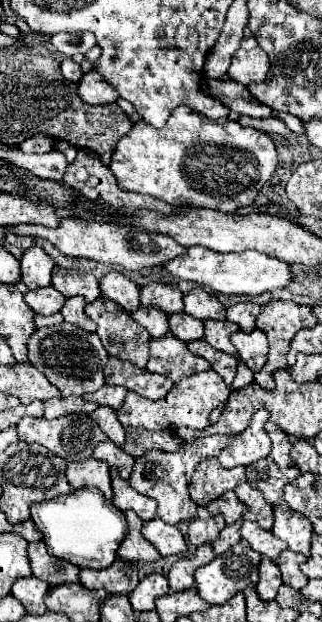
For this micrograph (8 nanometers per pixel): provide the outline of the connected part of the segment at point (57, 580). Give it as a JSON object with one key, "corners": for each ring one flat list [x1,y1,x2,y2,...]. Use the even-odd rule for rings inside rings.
{"corners":[[42,541,28,545,28,557,30,557,32,575,46,581,52,587,78,581,80,567,74,567,72,563,66,563,54,555,50,555]]}

